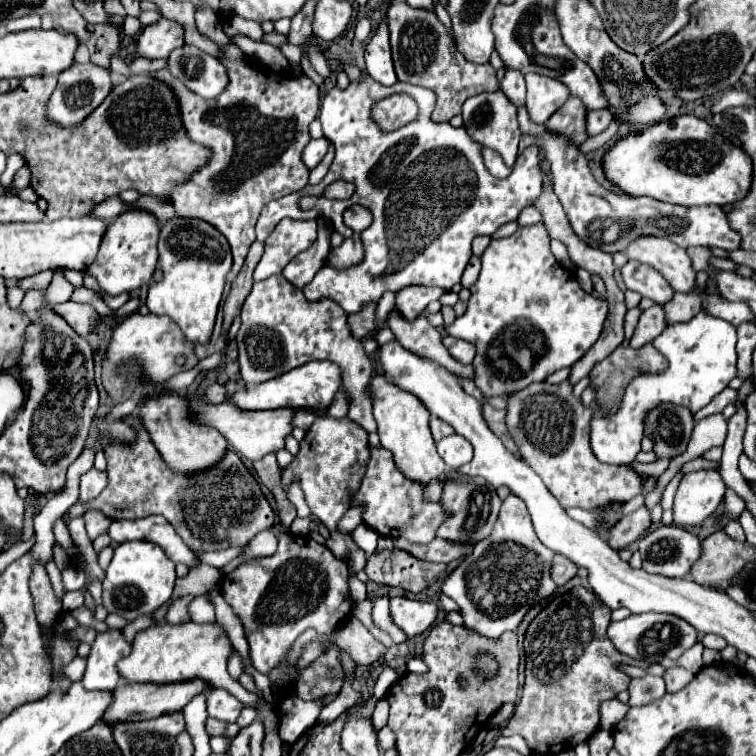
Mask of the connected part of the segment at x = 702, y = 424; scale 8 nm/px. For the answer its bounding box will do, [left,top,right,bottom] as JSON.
[674,413,726,465]

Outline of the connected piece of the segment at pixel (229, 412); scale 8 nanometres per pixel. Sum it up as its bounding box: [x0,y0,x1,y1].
[184,377,294,461]

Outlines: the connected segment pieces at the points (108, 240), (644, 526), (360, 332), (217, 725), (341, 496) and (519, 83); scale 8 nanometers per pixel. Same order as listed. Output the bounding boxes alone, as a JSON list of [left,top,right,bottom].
[[88,209,158,295],[608,507,652,549],[348,305,376,339],[206,719,240,739],[282,413,370,573],[500,67,526,105]]

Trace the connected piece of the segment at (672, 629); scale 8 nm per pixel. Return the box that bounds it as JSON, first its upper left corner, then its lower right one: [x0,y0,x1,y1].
[608,613,698,661]

